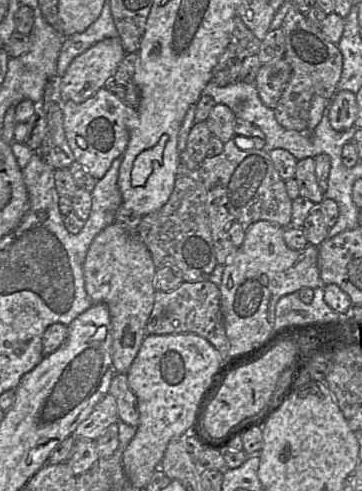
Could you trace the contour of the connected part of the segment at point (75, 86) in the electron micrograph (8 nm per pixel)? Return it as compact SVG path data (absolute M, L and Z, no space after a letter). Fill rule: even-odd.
M118 36L97 42L76 56L60 79L61 101L72 100L78 104L93 96L100 88L104 87L107 80L113 79L125 54Z

